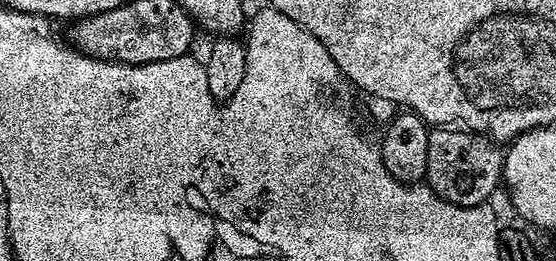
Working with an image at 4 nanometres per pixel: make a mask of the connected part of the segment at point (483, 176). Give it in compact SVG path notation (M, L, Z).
M434 127L430 129L428 139L428 167L424 181L436 196L443 197L448 203L464 207L484 205L491 200L498 185L500 189L503 160L503 150L480 133L461 127Z

